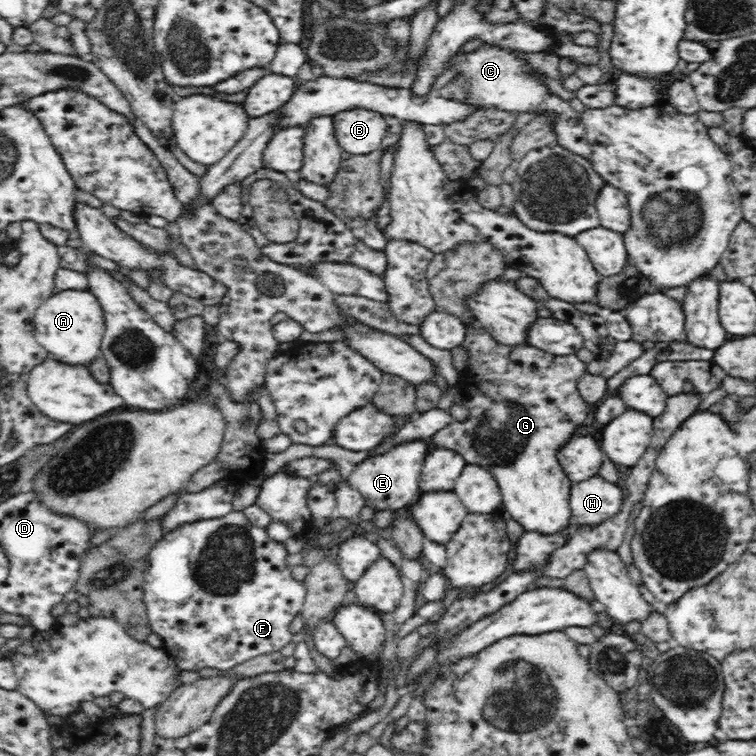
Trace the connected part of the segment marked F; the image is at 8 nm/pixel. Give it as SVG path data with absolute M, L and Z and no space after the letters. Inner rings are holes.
M233 511L220 519L198 520L163 534L162 538L154 544L146 559L150 560L150 568L148 568L148 576L144 578L146 582L143 586L143 601L147 607L151 630L162 637L164 642L162 649L177 662L178 669L198 671L201 668L217 668L218 670L230 670L237 664L247 662L248 659L260 656L260 654L280 651L292 641L290 622L302 610L306 587L304 582L298 582L292 578L292 570L286 562L288 556L289 553L283 544L271 540L265 529L252 525L244 512Z

